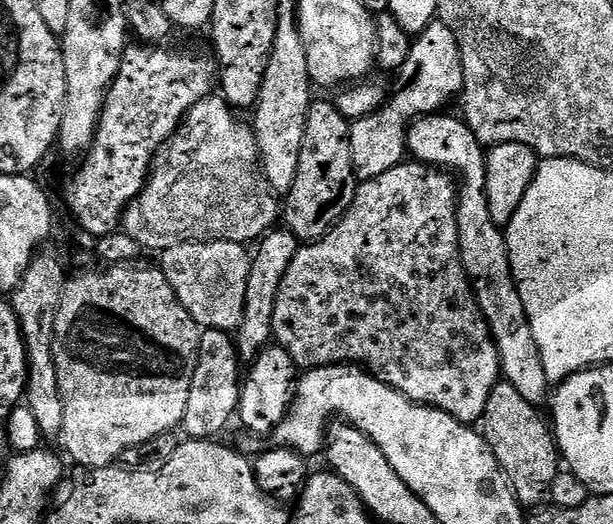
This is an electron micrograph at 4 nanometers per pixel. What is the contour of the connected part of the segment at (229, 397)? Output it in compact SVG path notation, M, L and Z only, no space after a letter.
M204 329L199 338L199 367L193 370L197 379L191 383L189 404L186 408L186 416L181 423L181 430L187 438L206 438L208 440L219 436L219 433L231 422L231 417L236 417L241 406L241 374L239 378L239 364L241 357L236 339L226 330Z

